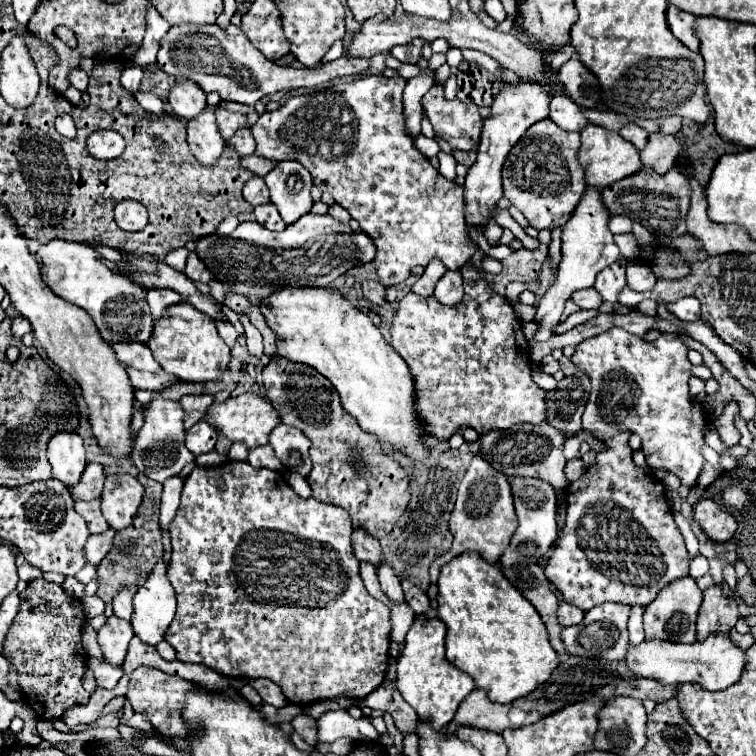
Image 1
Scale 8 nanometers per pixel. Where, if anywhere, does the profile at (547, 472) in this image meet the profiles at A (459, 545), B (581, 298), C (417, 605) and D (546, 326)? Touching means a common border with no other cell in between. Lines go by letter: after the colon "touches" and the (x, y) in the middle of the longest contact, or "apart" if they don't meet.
A: touches (493, 466)
B: apart
C: apart
D: apart

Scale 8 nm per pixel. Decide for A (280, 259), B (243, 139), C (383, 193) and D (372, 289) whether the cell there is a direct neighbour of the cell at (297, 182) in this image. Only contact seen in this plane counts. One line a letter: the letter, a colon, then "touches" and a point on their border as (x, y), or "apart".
A: touches (299, 218)
B: apart
C: touches (301, 165)
D: apart

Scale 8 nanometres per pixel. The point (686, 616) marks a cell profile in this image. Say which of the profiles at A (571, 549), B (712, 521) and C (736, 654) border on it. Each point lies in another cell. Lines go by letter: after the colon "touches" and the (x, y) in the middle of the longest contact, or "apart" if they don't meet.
A: touches (664, 587)
B: apart
C: touches (661, 639)

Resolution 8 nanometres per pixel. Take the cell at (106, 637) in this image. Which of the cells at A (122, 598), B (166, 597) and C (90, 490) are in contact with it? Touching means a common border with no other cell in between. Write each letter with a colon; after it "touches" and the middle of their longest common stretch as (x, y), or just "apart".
A: touches (121, 617)
B: touches (132, 627)
C: apart

